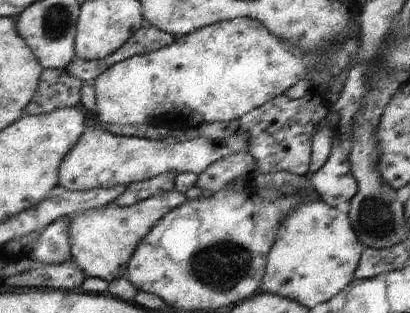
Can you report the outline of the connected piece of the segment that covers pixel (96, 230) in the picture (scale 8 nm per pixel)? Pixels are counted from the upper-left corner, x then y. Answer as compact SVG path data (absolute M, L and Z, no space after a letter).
M172 189L131 206L104 206L74 214L72 219L68 219L72 262L84 271L86 277L98 277L108 282L116 278L127 278L132 251L164 215L180 207L186 199L180 191Z

